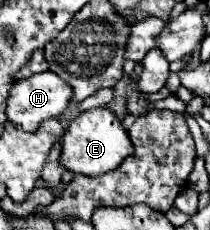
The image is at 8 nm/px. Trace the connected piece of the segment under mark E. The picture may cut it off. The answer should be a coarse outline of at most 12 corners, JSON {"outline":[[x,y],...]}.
{"outline":[[106,107],[80,113],[62,137],[60,163],[96,177],[132,143]]}

